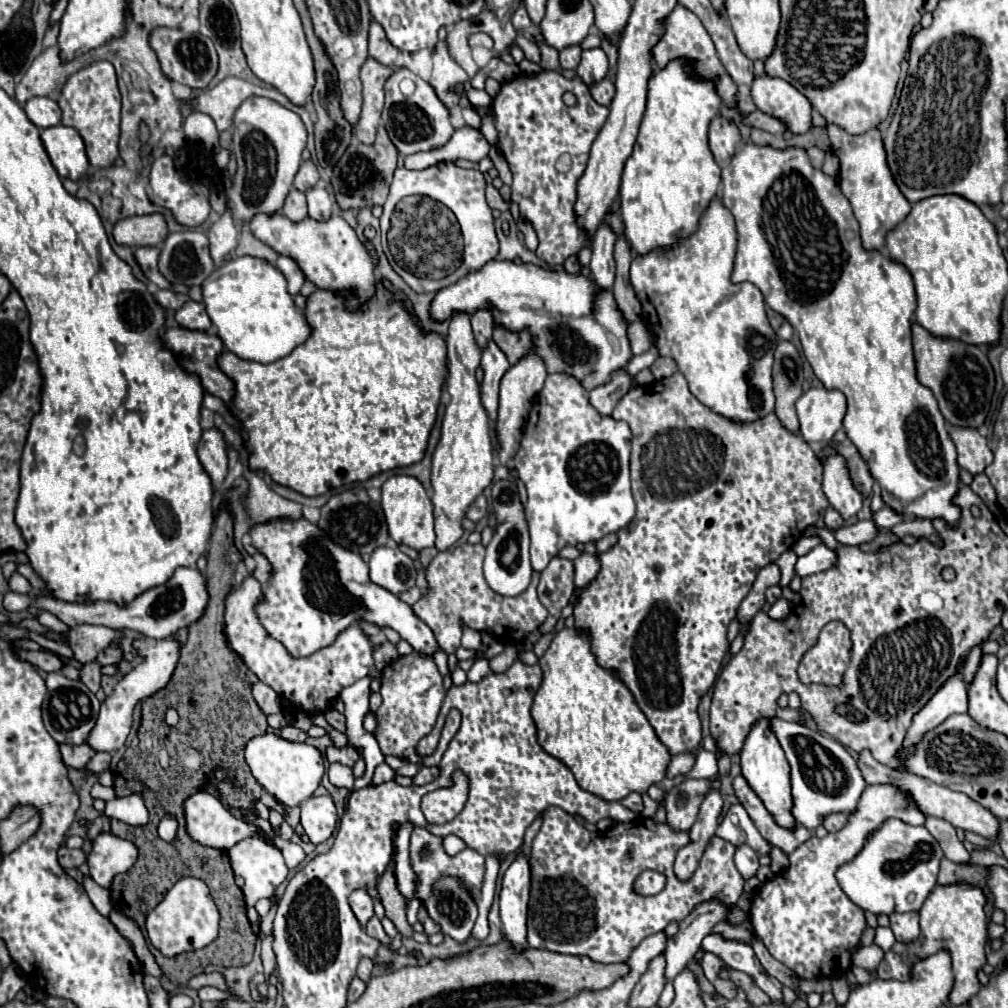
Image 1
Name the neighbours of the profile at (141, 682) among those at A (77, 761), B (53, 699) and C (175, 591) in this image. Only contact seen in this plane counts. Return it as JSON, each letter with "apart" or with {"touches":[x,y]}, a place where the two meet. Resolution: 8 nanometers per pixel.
{"A":{"touches":[91,747]},"B":{"touches":[91,730]},"C":{"touches":[158,639]}}

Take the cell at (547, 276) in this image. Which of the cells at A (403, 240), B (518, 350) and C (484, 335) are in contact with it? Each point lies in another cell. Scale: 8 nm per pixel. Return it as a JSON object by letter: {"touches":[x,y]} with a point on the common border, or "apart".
{"A":{"touches":[465,275]},"B":{"touches":[517,331]},"C":{"touches":[486,308]}}

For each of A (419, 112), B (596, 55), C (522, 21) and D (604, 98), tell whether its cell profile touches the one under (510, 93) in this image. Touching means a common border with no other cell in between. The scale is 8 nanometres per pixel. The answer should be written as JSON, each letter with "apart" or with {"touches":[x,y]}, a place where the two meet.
{"A":"apart","B":{"touches":[582,80]},"C":"apart","D":{"touches":[595,99]}}

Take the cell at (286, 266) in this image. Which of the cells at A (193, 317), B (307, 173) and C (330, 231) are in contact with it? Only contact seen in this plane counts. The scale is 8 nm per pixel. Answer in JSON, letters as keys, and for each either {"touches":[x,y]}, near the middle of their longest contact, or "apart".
{"A":"apart","B":"apart","C":{"touches":[296,262]}}

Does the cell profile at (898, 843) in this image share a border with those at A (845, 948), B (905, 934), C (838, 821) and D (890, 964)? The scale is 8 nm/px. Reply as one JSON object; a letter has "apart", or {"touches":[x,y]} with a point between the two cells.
{"A":{"touches":[860,851]},"B":{"touches":[902,912]},"C":"apart","D":{"touches":[927,896]}}

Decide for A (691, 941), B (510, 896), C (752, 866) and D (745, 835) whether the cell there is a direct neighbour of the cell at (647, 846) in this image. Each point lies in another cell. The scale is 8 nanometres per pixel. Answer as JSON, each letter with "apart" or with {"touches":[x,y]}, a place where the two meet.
{"A":{"touches":[704,901]},"B":{"touches":[528,901]},"C":{"touches":[736,867]},"D":{"touches":[725,840]}}

